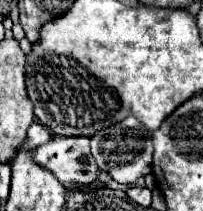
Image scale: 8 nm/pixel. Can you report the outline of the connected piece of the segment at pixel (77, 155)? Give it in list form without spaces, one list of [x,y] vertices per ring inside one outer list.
[[[52,137],[34,151],[34,157],[62,183],[90,185],[98,179],[100,169],[90,153],[88,137]]]

